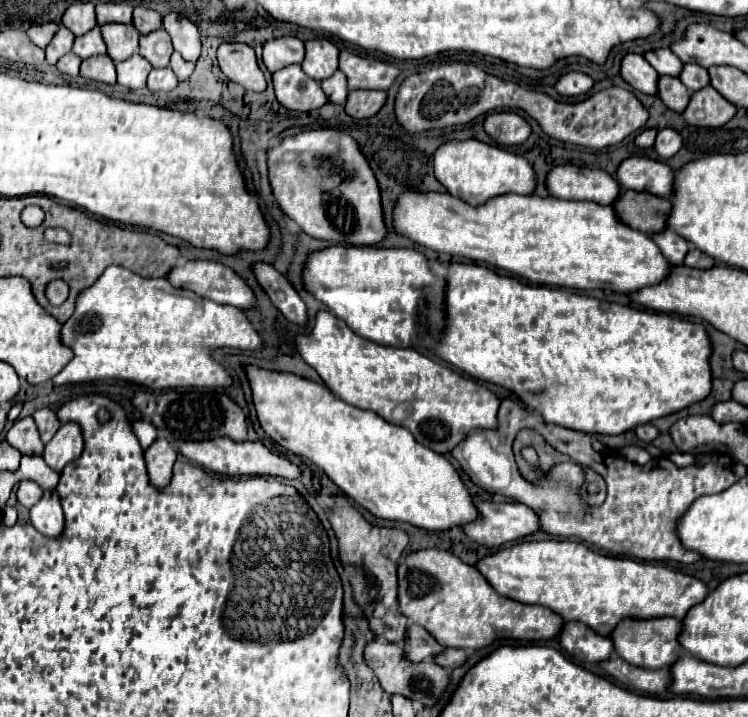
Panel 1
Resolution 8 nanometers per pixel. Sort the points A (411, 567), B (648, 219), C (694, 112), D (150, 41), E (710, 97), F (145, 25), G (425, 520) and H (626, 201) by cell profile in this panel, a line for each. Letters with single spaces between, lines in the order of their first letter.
A
B H
C E
D
F
G

